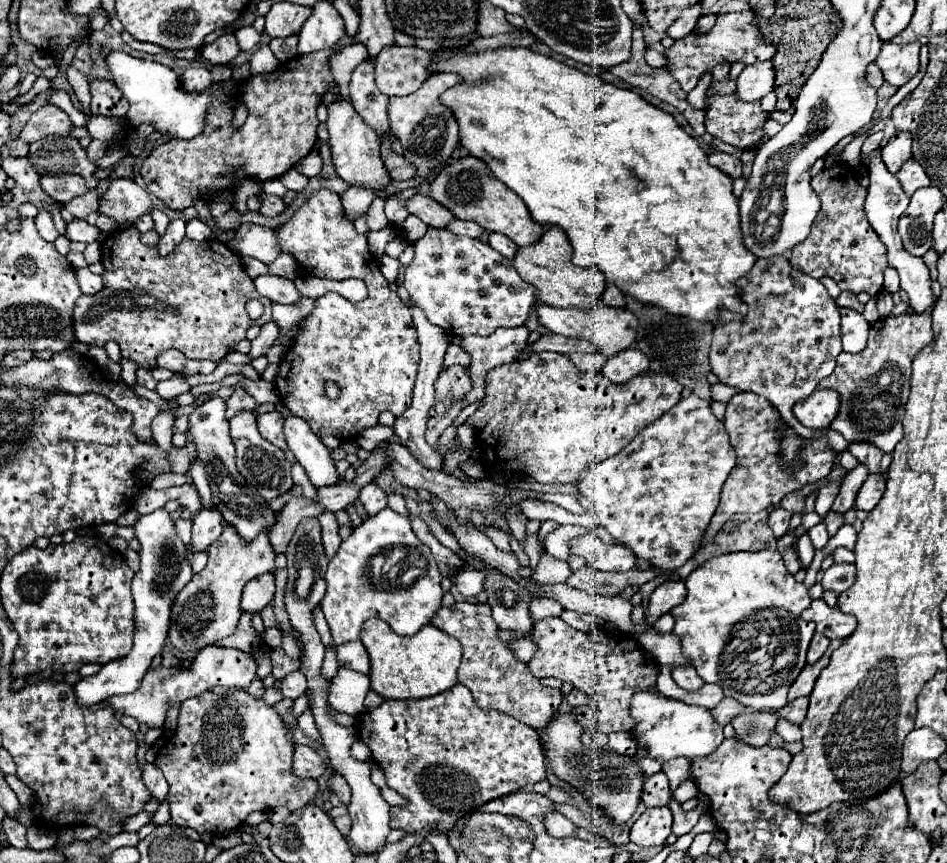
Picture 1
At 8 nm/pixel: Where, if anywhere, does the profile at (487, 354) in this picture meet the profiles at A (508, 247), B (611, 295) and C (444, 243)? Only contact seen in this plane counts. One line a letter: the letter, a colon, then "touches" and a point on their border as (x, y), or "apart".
A: apart
B: apart
C: touches (493, 331)

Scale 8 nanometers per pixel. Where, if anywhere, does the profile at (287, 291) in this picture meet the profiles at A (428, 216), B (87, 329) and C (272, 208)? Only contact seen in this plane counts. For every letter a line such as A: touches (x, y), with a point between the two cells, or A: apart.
A: apart
B: touches (260, 292)
C: apart

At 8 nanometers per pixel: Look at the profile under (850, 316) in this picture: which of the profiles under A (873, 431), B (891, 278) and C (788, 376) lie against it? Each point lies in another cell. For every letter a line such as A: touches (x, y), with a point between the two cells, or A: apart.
A: touches (864, 348)
B: apart
C: touches (839, 329)

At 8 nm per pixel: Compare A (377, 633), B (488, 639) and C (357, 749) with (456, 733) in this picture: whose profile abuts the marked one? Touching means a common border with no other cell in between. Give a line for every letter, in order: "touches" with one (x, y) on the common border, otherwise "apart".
A: touches (422, 698)
B: touches (495, 709)
C: touches (366, 745)

